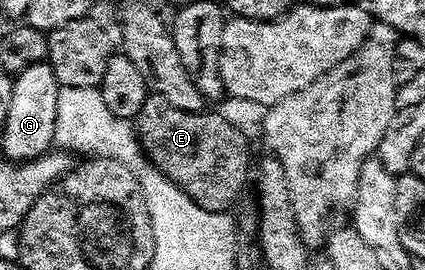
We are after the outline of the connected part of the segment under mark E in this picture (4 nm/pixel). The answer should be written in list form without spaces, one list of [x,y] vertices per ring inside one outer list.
[[[153,92],[146,95],[135,129],[146,157],[197,205],[208,212],[230,209],[245,184],[249,164],[247,138],[231,121],[211,112],[179,110]]]

